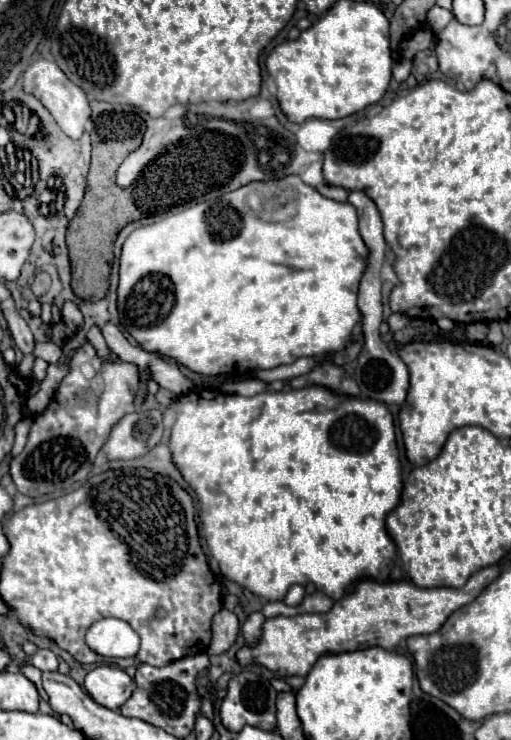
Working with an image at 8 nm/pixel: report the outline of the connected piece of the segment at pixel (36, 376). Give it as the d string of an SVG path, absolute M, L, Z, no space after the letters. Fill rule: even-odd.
M35 358L35 362L33 362L33 380L35 380L37 384L41 384L41 382L45 380L45 376L47 376L47 366L49 366L49 362L45 362L43 358Z

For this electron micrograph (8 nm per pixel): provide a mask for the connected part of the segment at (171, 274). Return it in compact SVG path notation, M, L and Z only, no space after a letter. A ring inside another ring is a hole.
M287 176L281 180L281 184L285 184L285 188L295 188L295 200L291 204L285 204L287 208L285 220L279 220L279 222L261 220L255 214L255 210L249 206L247 198L251 196L251 192L255 192L255 188L259 188L259 182L255 182L235 192L229 192L217 200L199 202L189 208L181 208L179 212L166 210L149 215L145 226L139 226L129 234L121 252L117 306L121 314L121 324L131 332L131 336L141 344L145 352L161 352L165 356L175 358L179 364L187 366L193 372L199 372L205 376L217 376L217 374L245 374L245 372L251 372L253 368L275 368L281 364L293 364L297 358L303 358L303 356L323 356L323 354L333 354L345 348L355 324L361 320L357 294L359 294L359 282L367 270L367 258L369 258L369 248L359 234L357 210L349 202L337 202L337 200L325 198L315 188L307 186L299 176Z

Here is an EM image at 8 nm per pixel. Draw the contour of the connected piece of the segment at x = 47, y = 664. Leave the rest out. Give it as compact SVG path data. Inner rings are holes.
M38 649L33 656L27 656L23 664L25 666L35 666L41 672L45 672L45 670L53 672L53 670L58 670L59 667L57 656L49 649Z

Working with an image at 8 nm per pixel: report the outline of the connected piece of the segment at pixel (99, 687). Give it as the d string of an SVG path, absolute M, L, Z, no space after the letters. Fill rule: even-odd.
M99 666L91 670L85 676L83 686L89 692L89 696L97 700L97 704L109 710L119 710L135 690L133 678L117 666Z

